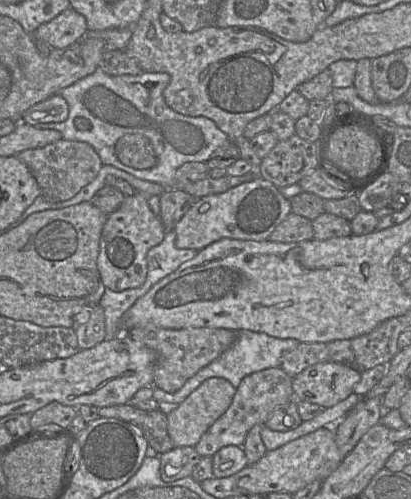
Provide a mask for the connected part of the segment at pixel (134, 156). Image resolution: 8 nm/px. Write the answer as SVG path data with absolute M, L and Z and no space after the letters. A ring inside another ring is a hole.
M127 134L118 139L115 152L124 165L144 170L154 167L157 157L150 140L139 134Z

